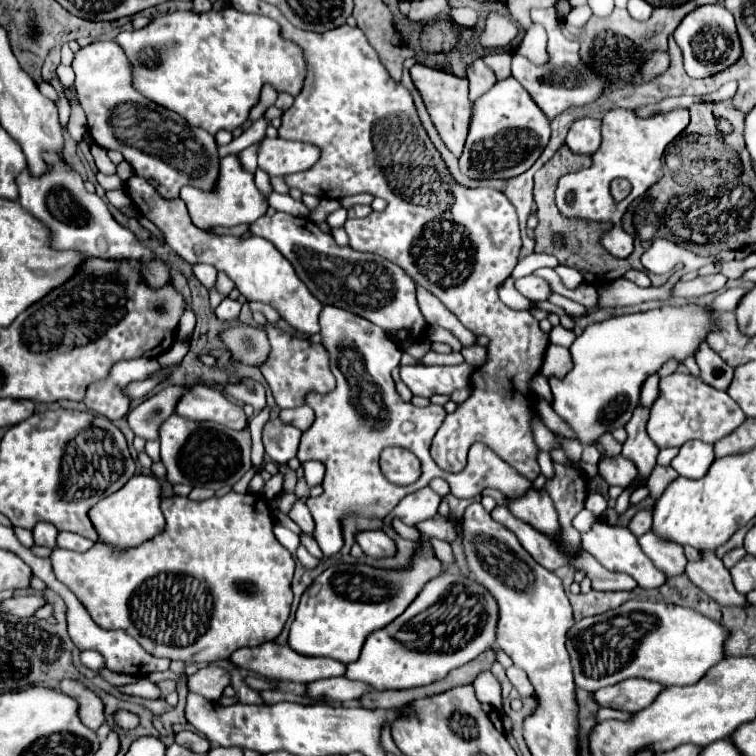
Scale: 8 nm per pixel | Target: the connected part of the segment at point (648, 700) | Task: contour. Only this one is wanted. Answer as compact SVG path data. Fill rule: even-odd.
M625 679L623 683L599 689L595 693L595 701L601 707L637 713L649 707L661 691L663 691L661 683L651 683L649 679Z

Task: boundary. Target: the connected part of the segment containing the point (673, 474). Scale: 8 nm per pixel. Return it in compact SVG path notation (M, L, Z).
M657 465L655 471L651 473L651 477L647 479L647 489L649 489L649 495L653 499L657 499L659 495L663 495L663 491L667 489L667 485L671 481L675 481L679 477L679 473L673 469L673 467L661 467Z

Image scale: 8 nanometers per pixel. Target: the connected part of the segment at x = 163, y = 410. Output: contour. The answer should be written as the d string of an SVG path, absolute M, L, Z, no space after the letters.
M167 387L155 397L133 407L127 415L133 433L143 439L159 439L159 425L173 415L181 395L183 395L181 387Z

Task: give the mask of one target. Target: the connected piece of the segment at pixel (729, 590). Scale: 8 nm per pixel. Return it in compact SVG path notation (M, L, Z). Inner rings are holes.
M703 551L699 561L687 563L685 573L691 577L691 581L703 589L711 599L723 605L735 605L735 607L745 607L749 605L745 595L737 593L729 569L723 565L719 557L713 555L713 551Z

